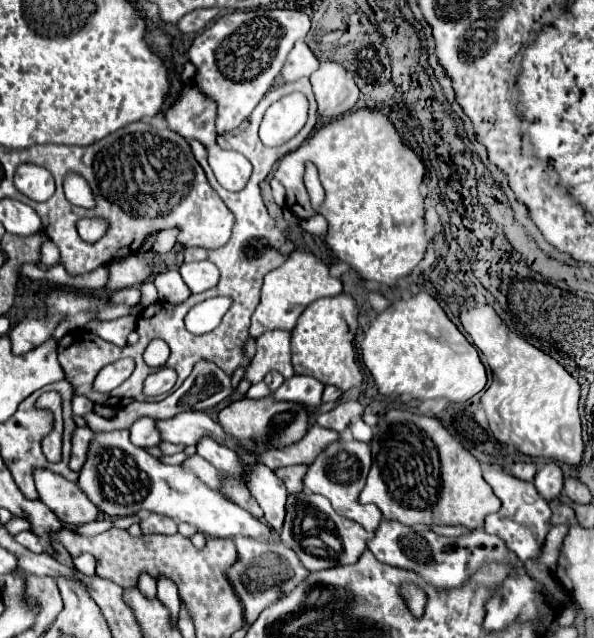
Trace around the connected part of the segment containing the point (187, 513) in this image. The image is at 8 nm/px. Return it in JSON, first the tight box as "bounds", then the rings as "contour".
{"bounds":[77,429,273,541],"contour":[[[127,429],[95,435],[77,485],[109,517],[125,517],[137,515],[141,511],[151,511],[167,515],[175,521],[185,521],[211,537],[243,535],[261,541],[273,539],[273,533],[265,523],[225,499],[219,491],[201,483],[191,471],[185,471],[181,465],[163,465],[157,457],[135,447],[129,441]]]}

